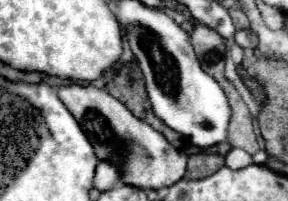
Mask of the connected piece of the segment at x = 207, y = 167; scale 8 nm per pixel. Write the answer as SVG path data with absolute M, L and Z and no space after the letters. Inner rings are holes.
M198 153L188 159L188 171L186 179L202 179L212 173L216 173L224 165L222 155L210 155L210 153Z

